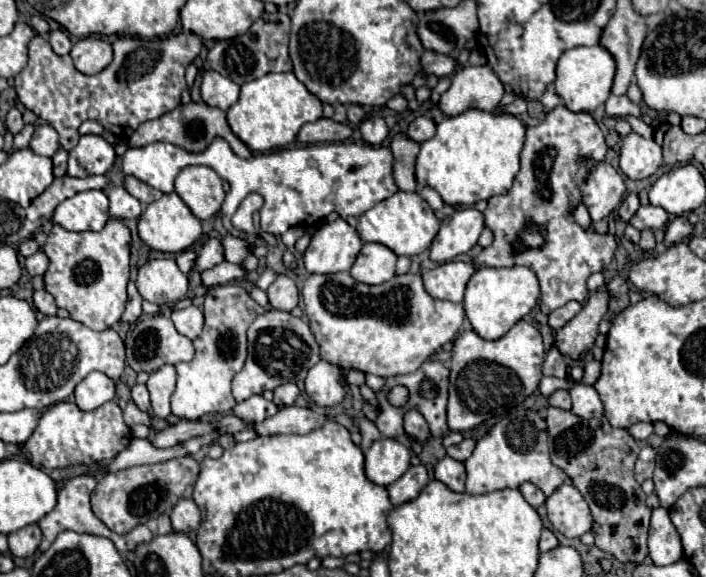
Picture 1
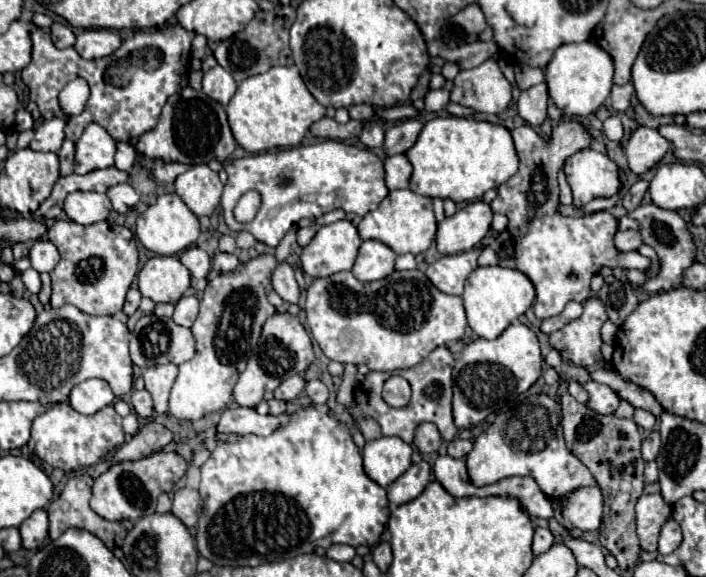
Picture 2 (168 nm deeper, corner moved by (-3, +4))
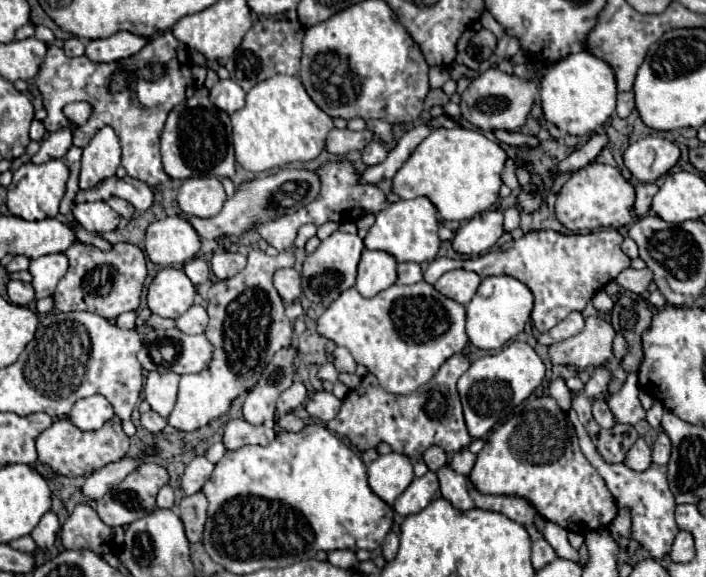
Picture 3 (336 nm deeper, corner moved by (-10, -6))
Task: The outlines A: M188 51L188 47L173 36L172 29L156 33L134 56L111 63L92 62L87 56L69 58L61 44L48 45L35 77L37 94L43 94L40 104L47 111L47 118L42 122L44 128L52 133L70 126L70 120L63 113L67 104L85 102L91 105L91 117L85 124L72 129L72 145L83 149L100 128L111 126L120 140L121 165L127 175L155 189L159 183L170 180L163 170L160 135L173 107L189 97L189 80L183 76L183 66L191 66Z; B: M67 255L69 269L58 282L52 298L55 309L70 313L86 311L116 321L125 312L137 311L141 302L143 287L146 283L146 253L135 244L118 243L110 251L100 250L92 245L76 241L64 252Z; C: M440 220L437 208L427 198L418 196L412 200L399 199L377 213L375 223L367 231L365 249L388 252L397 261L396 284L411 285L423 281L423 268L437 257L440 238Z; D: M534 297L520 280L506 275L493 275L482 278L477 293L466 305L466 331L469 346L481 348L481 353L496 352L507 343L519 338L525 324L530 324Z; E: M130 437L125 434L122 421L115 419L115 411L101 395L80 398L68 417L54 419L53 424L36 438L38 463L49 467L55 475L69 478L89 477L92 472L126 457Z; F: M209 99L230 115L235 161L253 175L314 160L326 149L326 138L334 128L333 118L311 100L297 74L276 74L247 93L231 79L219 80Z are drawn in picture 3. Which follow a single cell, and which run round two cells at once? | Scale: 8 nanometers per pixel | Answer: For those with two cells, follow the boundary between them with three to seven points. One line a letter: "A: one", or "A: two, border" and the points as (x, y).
A: one
B: one
C: two, border (398, 263), (402, 261), (416, 261), (423, 266)
D: one
E: two, border (68, 416), (73, 423), (84, 431), (97, 429), (108, 419), (114, 419)
F: two, border (246, 93), (244, 105), (237, 111), (229, 114)

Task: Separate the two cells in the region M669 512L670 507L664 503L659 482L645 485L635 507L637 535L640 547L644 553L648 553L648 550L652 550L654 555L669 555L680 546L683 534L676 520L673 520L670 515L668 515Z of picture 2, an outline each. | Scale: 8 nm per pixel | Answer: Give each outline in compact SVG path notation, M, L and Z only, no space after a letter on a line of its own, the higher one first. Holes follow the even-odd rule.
M659 482L645 485L635 507L637 535L644 553L652 550L654 555L657 554L660 529L669 512L670 507L664 503Z
M670 515L666 516L663 527L660 529L657 554L672 554L680 546L682 539L683 534L676 520L673 520Z

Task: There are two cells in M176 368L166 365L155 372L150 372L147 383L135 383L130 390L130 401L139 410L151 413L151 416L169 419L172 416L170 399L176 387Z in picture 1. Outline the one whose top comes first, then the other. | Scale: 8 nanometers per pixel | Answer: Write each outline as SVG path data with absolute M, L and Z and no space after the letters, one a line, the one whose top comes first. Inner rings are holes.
M166 365L155 372L150 372L144 386L149 390L151 416L169 419L172 416L170 399L176 387L176 368Z
M135 383L130 390L129 396L130 396L129 400L134 402L134 404L136 404L139 410L142 410L143 412L151 413L149 390L147 390L147 388L144 385Z

